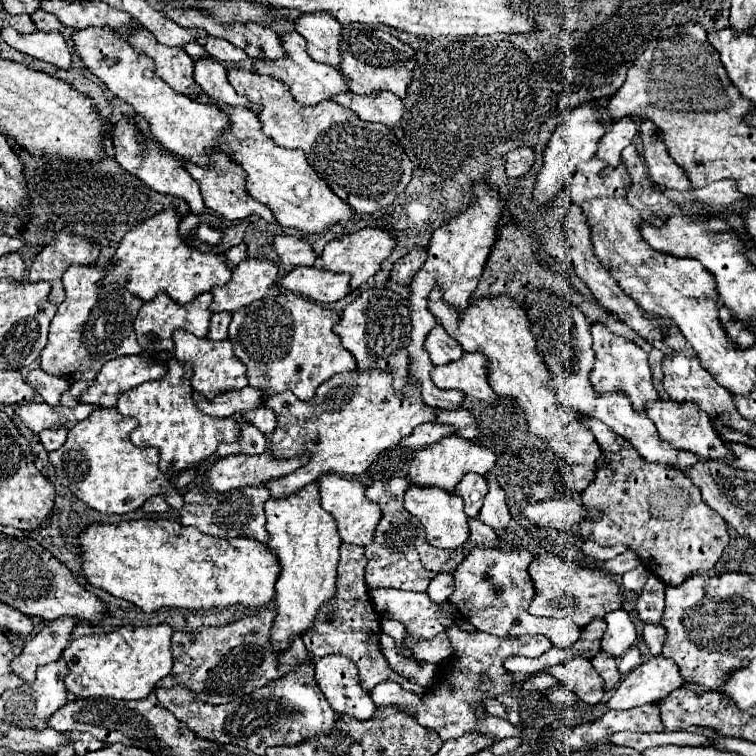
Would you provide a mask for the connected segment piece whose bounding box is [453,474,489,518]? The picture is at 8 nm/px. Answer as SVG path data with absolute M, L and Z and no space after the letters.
M465 474L463 480L457 484L457 490L453 490L453 494L459 496L459 498L463 498L467 516L469 518L477 518L487 490L489 490L489 486L487 486L487 482L485 482L483 476Z

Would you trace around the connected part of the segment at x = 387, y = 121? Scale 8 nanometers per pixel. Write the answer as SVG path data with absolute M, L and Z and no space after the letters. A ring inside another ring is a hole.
M347 92L347 94L337 94L333 100L345 108L351 108L361 120L379 122L387 128L397 128L405 112L403 102L389 92L371 94L371 96L359 96Z

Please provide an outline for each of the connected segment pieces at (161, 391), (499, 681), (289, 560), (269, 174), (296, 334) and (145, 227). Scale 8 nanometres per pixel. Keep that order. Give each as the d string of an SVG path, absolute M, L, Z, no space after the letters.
M173 356L167 362L167 374L159 380L145 382L137 388L131 388L119 396L117 410L123 416L137 420L137 428L131 432L131 442L137 446L155 446L161 454L159 470L161 472L181 472L195 468L201 462L209 462L221 442L235 442L241 434L241 426L235 418L211 418L201 414L193 404L191 388L191 366L177 362Z
M449 626L445 634L451 640L453 656L445 662L437 664L437 676L435 682L427 692L413 694L409 690L397 688L395 682L381 682L377 684L369 694L377 706L395 706L399 712L411 714L423 728L435 730L439 738L451 740L459 738L461 734L489 734L495 738L495 742L519 734L519 728L515 728L509 720L497 718L491 714L485 714L485 718L477 716L477 708L483 708L485 698L499 696L515 690L511 674L505 670L503 662L511 656L539 656L541 652L547 652L551 648L551 642L545 636L521 636L521 638L499 638L493 634L485 634L479 630L465 632L459 626Z
M317 482L305 486L297 494L265 504L267 532L271 540L267 546L279 560L281 574L275 584L275 622L271 626L271 648L283 652L295 636L303 636L313 628L319 608L337 594L337 564L341 538L335 520L321 508Z
M219 104L219 108L225 110L231 118L231 126L225 130L221 146L247 172L249 194L267 204L281 226L297 228L303 234L321 234L335 224L347 224L353 220L353 208L329 192L329 186L309 166L301 150L287 150L277 146L269 136L263 134L261 122L251 110L231 108L225 104Z
M291 292L263 298L233 314L229 340L235 356L247 366L249 386L265 390L265 396L291 390L301 400L311 400L321 382L357 368L355 358L341 346L333 332L339 314Z
M169 208L129 230L105 268L107 278L113 278L113 282L129 290L141 302L151 302L159 292L165 292L177 304L187 304L213 286L227 284L231 270L225 266L223 256L189 250L177 234L177 224L179 216Z

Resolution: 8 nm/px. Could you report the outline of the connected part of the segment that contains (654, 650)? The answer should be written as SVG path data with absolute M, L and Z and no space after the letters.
M645 624L643 640L647 642L649 652L653 656L661 654L661 648L663 648L663 642L665 642L665 634L667 634L667 630L661 624Z

